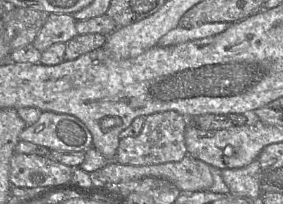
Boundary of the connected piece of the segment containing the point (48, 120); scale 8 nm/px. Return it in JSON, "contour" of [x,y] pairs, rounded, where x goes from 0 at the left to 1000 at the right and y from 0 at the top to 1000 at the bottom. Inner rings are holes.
{"contour":[[[148,544],[120,608],[74,642],[67,681],[208,740],[304,740],[325,721],[322,647],[286,588],[184,544]]]}

